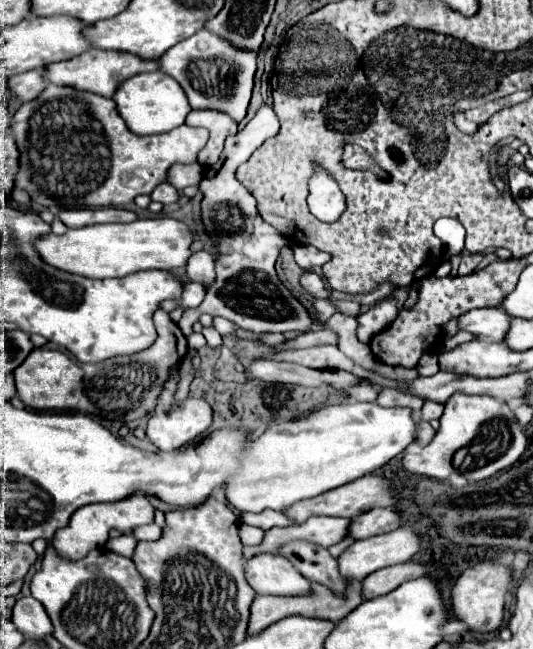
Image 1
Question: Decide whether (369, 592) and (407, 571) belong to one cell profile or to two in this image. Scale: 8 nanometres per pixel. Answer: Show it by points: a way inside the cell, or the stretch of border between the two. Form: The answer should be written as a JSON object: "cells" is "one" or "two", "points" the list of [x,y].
{"cells":"one","points":[[387,585]]}

